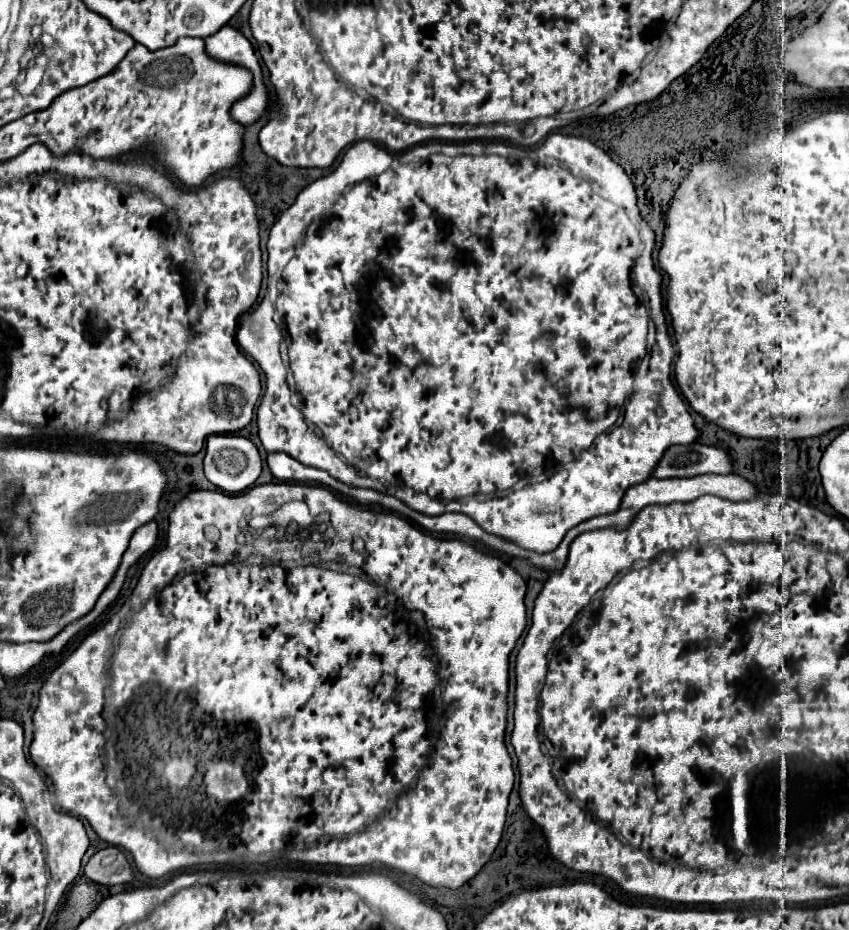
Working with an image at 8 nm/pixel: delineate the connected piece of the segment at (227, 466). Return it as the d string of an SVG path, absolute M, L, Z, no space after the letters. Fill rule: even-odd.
M215 434L215 436L209 436L205 452L207 452L205 454L205 476L211 484L215 484L217 488L225 492L231 492L231 494L243 492L249 486L253 486L261 474L261 466L263 466L261 456L259 456L257 446L249 438L243 438L237 434Z

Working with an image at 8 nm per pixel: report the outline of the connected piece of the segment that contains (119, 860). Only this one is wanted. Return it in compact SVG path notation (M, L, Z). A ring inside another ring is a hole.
M107 846L99 850L85 866L85 876L97 884L113 886L127 884L133 880L133 870L125 854L117 846Z

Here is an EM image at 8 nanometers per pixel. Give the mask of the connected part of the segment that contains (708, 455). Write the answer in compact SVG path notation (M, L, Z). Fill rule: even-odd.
M699 442L687 446L671 446L657 464L655 478L689 478L699 474L731 474L731 456L715 446Z

